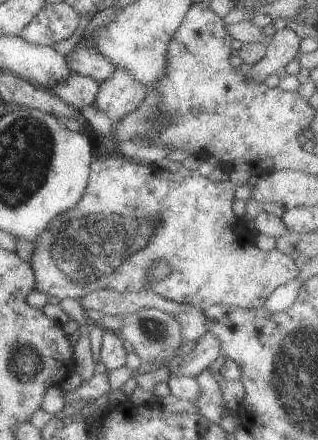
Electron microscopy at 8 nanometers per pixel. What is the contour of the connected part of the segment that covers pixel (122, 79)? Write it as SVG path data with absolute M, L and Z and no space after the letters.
M116 68L110 78L99 85L94 106L104 112L113 123L120 122L142 104L148 93L149 89L130 72Z

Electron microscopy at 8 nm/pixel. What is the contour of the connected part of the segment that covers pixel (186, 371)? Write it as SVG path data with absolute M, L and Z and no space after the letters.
M206 332L186 356L178 359L175 367L170 370L171 377L196 377L208 368L219 354L220 340L212 332Z

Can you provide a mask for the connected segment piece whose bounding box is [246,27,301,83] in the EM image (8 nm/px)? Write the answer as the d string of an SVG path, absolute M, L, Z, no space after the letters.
M290 28L276 30L266 46L264 58L253 64L252 68L246 72L246 80L256 83L264 82L270 74L282 73L284 66L298 54L300 40L298 34Z

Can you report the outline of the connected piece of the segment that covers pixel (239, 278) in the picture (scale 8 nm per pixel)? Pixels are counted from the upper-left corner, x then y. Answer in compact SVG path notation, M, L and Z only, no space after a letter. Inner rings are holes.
M109 152L98 161L90 163L88 184L86 190L80 198L80 202L70 208L64 210L62 214L56 216L50 226L40 232L40 236L36 238L35 250L33 252L30 266L35 274L35 288L48 296L54 296L64 300L64 298L74 298L74 300L82 300L84 296L96 292L96 290L110 289L118 292L138 292L140 290L151 289L156 294L163 296L166 300L177 303L190 303L196 305L203 311L212 305L226 305L232 308L262 308L268 297L282 284L290 282L298 277L299 269L296 262L288 254L280 252L278 249L263 251L254 246L254 238L259 234L256 230L255 220L247 220L236 216L232 210L234 204L235 185L230 181L209 180L197 170L181 168L178 172L168 172L168 170L160 169L155 165L137 164L131 159L123 157L119 152ZM166 260L170 264L170 276L156 280L156 284L150 284L146 272L150 266L154 266L156 262Z

